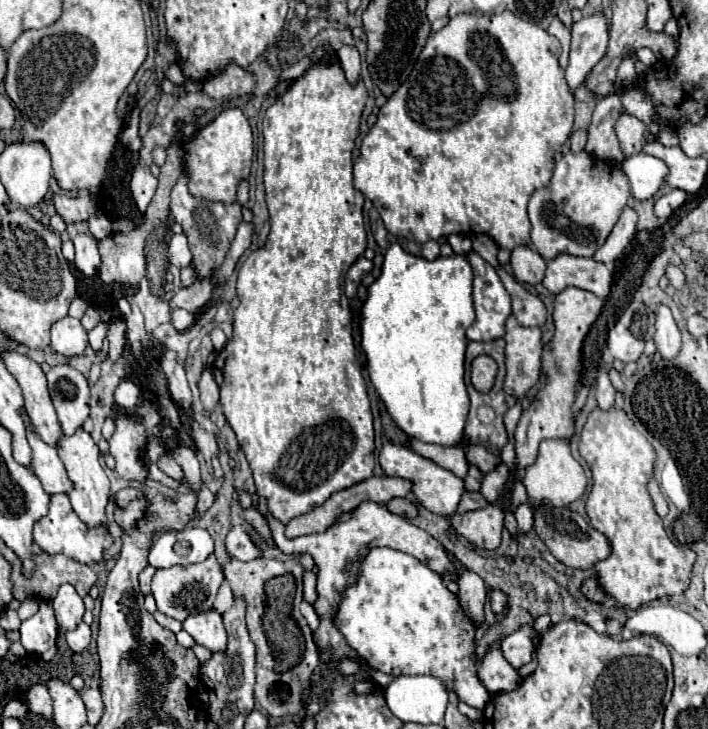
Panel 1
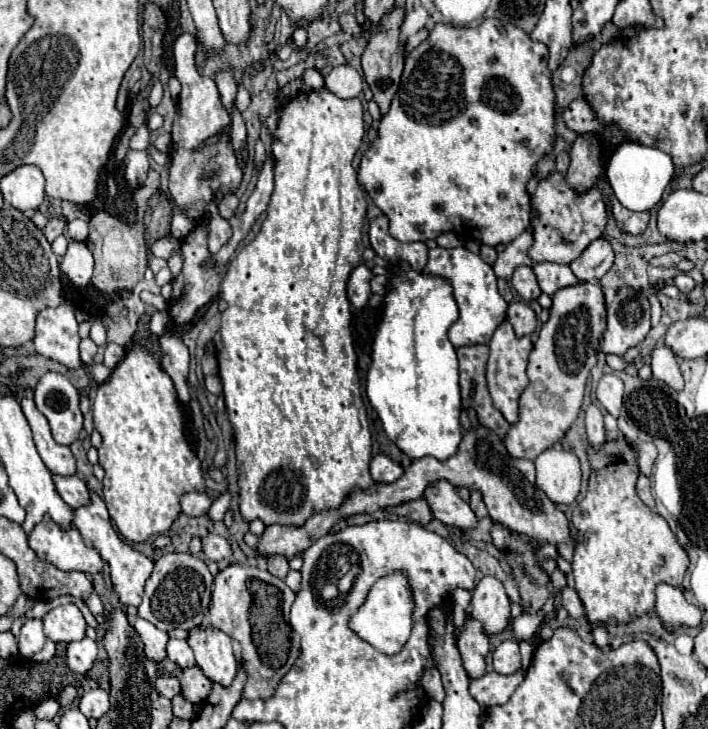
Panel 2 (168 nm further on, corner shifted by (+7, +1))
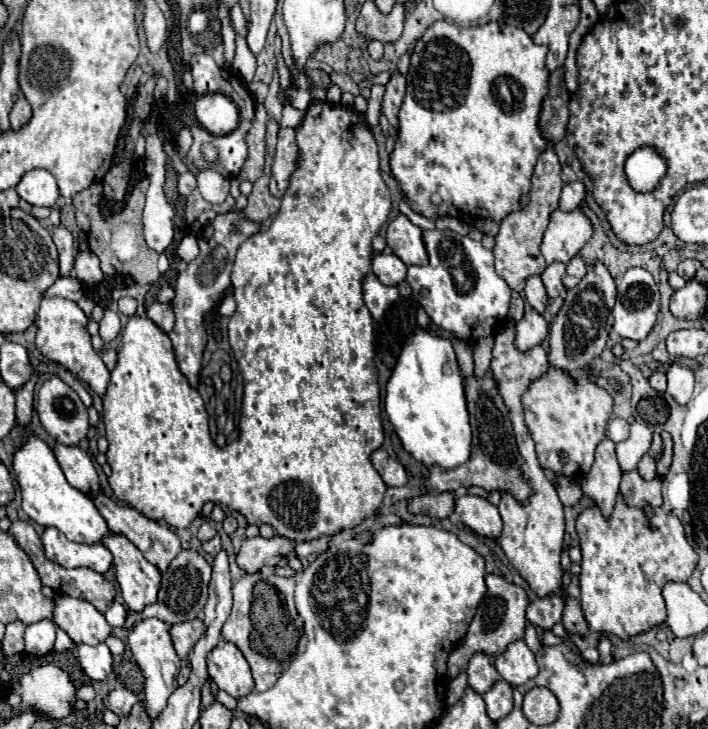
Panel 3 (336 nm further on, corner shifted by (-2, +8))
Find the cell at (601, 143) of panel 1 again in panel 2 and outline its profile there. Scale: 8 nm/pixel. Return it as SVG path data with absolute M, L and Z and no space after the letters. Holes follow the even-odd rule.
M579 134L571 148L567 186L573 192L587 192L597 184L601 174L605 174L601 164L601 144L593 134Z

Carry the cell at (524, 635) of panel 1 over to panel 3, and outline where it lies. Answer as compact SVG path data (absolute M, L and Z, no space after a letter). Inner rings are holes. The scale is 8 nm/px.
M522 639L508 645L508 649L496 655L496 671L510 685L522 685L528 679L536 677L538 665L534 661L534 653L526 647Z

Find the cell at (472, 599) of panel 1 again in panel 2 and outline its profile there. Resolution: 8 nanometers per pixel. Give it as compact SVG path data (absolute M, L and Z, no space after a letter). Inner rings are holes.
M467 618L459 642L457 642L461 660L463 660L463 668L469 674L469 678L479 678L487 672L485 668L485 658L489 654L489 640L483 634L483 626L481 622Z

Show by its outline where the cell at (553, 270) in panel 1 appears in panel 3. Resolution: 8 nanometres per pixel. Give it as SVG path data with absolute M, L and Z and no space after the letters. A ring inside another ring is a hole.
M554 261L554 263L550 263L550 265L544 269L542 281L544 281L544 287L546 287L546 291L548 291L548 297L556 299L556 297L564 295L564 283L562 283L564 273L566 273L566 265L560 263L560 261Z

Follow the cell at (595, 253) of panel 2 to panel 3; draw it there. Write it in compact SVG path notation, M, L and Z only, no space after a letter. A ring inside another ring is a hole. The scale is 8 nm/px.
M576 255L576 257L568 263L568 267L566 267L564 287L566 287L566 289L570 289L570 287L578 285L578 283L580 283L580 279L586 275L586 271L588 271L588 265L584 263L584 259L582 259L580 255Z

